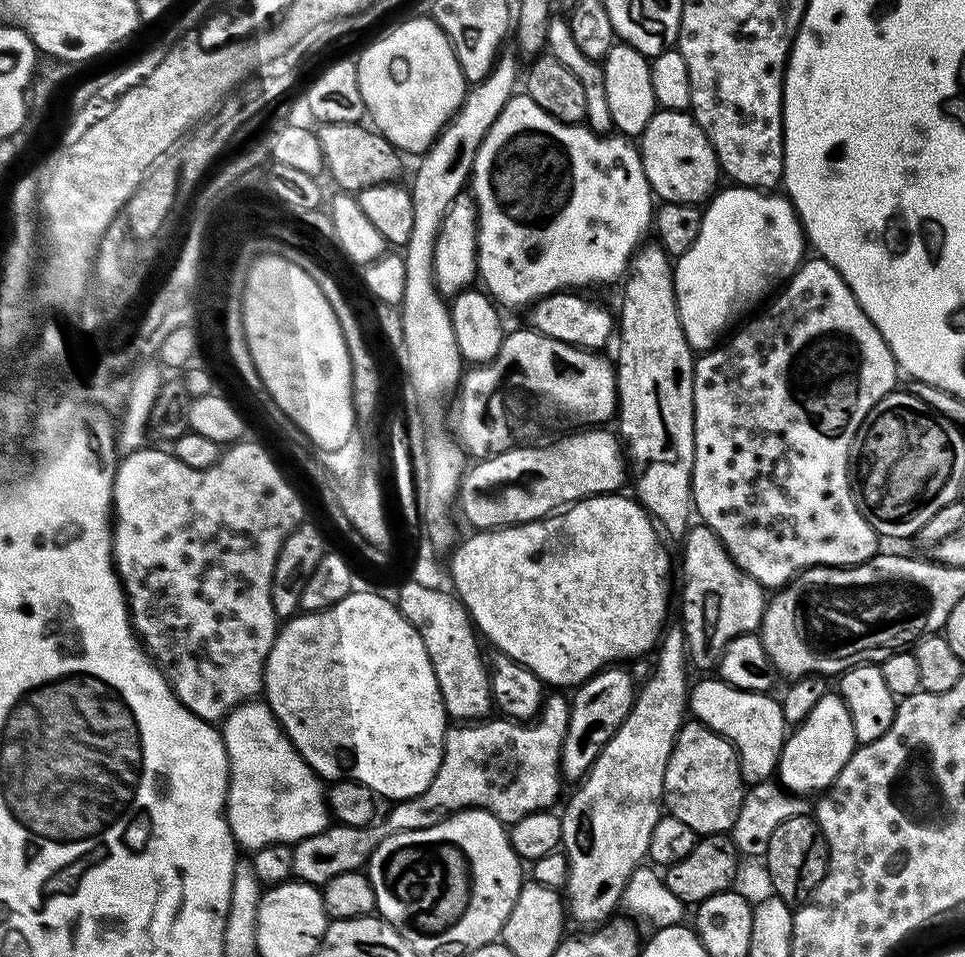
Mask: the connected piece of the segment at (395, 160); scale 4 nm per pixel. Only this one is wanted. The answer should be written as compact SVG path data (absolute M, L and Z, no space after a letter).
M367 123L321 124L318 128L321 152L324 154L326 172L336 179L337 189L348 194L358 194L372 184L383 184L397 179L400 172L401 153L386 137Z

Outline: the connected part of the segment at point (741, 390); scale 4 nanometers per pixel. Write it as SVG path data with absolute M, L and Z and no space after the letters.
M808 258L801 263L795 274L789 276L779 289L780 297L761 316L753 315L745 328L737 327L723 343L703 353L694 364L696 447L692 467L694 512L705 526L714 530L714 534L718 534L718 538L726 546L736 565L746 574L750 574L750 578L757 580L766 590L782 588L805 568L848 568L852 564L861 564L872 559L878 552L876 548L878 533L872 529L870 522L861 514L856 504L850 475L850 449L852 439L855 438L856 432L870 414L872 407L897 387L898 365L896 359L892 357L890 346L882 338L874 322L870 322L870 318L862 310L840 271L829 260L815 259Z

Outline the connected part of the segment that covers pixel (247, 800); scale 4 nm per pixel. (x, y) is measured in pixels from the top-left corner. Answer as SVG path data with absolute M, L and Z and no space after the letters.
M253 698L239 704L229 716L224 717L222 735L228 755L226 815L232 836L241 849L259 850L272 845L292 846L329 827L330 814L327 810L325 789L320 789L321 777L300 757L300 752L283 732L267 703Z

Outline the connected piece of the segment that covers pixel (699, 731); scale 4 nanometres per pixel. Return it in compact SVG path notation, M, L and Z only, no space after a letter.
M692 718L689 721L689 724L688 721L681 723L669 754L664 775L663 807L700 836L731 833L746 791L736 748L699 720Z

